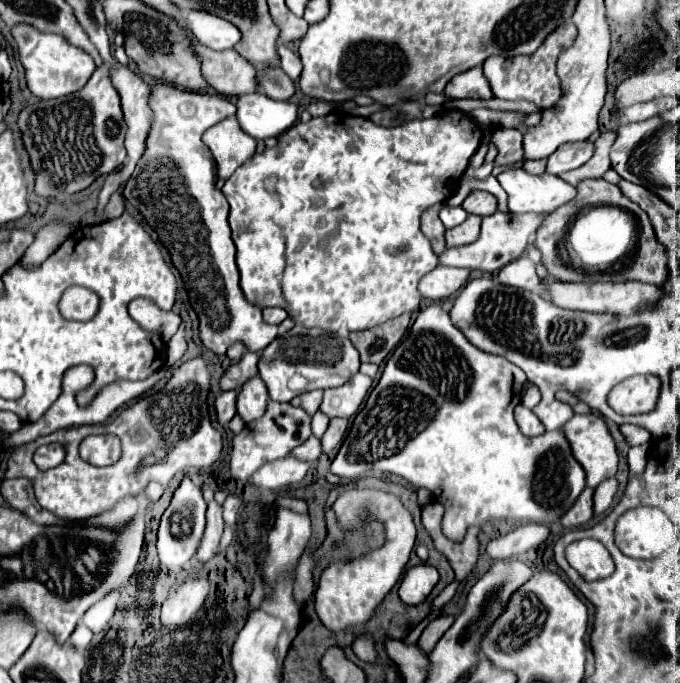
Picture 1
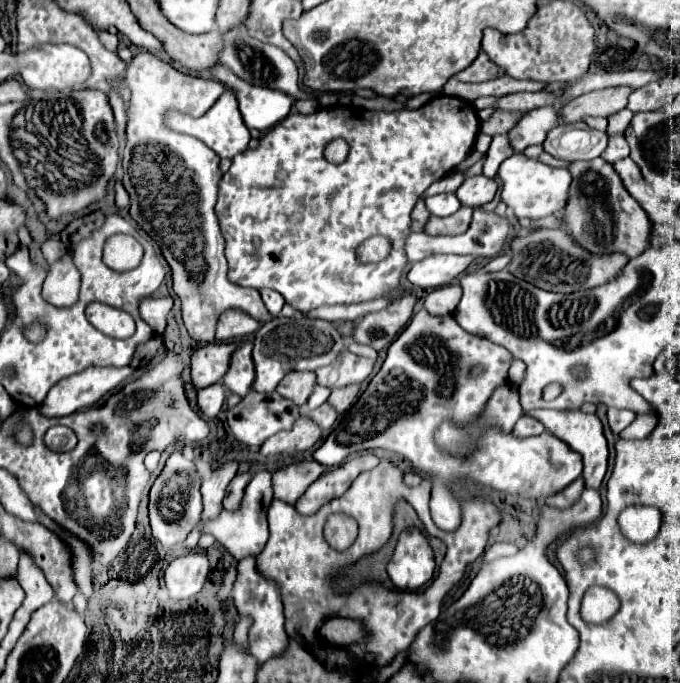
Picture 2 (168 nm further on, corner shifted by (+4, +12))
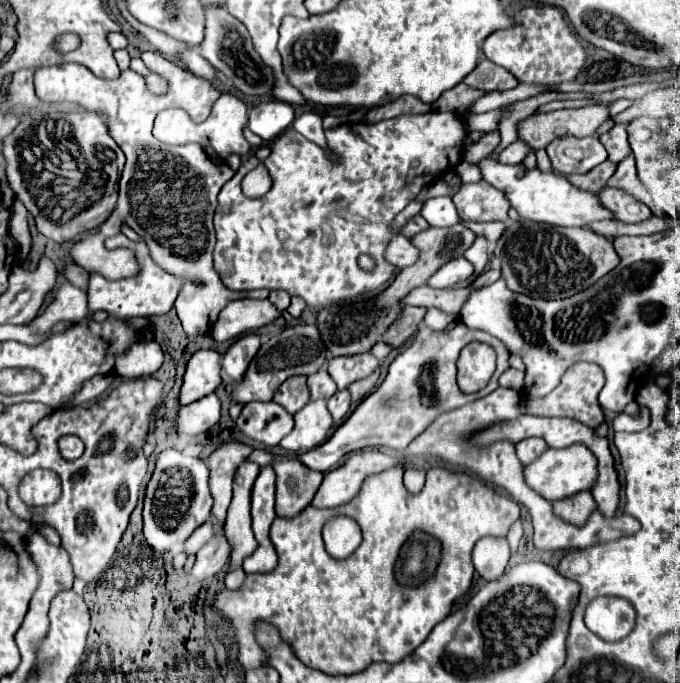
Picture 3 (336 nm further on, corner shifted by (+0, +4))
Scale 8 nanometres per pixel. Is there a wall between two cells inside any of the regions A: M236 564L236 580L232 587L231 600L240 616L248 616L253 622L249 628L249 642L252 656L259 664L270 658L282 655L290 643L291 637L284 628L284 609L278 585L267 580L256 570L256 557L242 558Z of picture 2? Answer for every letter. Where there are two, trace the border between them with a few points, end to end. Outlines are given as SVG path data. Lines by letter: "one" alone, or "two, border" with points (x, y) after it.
A: one

